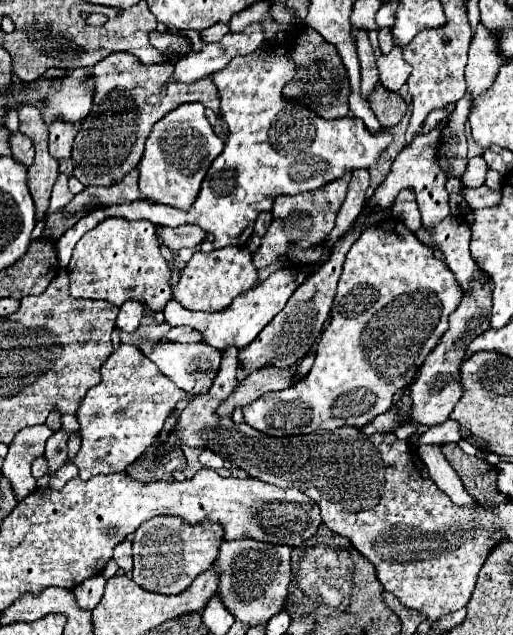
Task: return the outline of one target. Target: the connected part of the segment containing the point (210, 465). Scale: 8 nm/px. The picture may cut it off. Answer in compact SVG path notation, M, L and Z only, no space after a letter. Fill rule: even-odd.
M204 449L204 451L200 453L198 461L200 461L206 469L220 469L220 467L224 465L222 457L220 457L220 455L216 455L216 453L214 453L214 451L210 451L210 449Z

